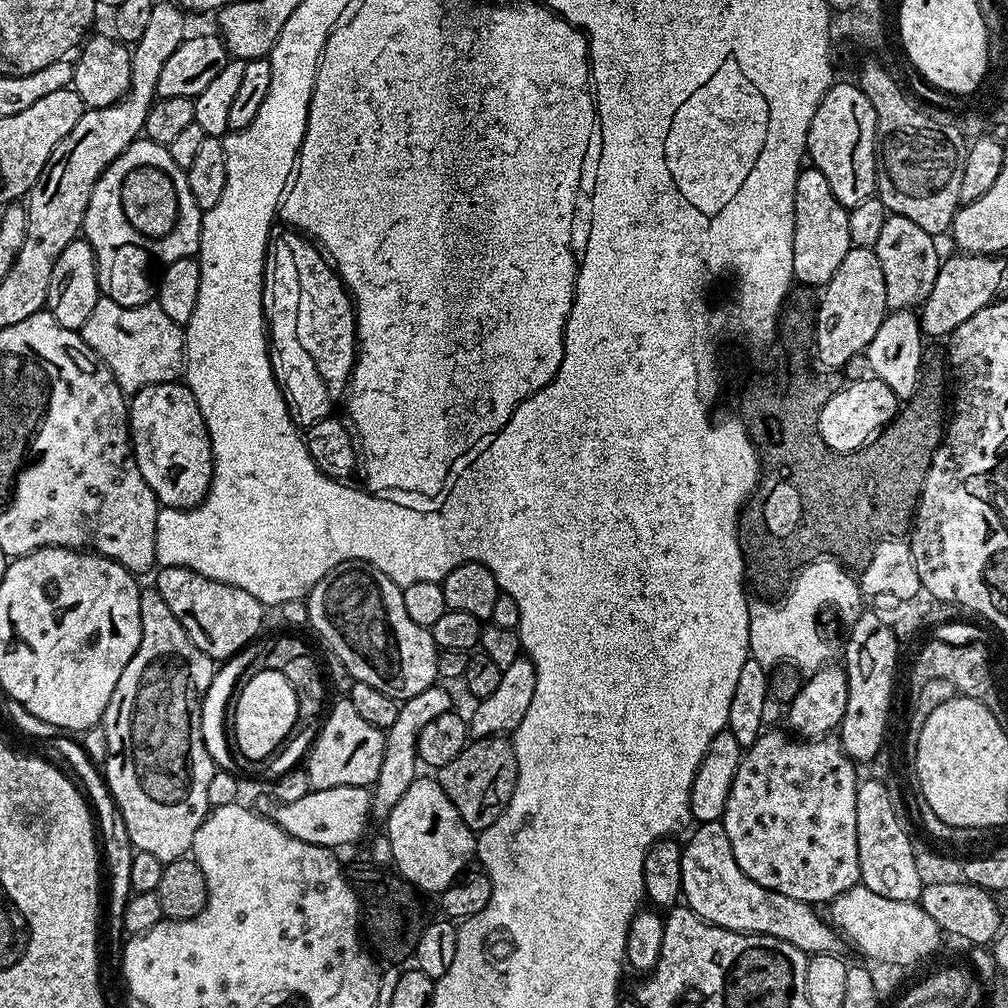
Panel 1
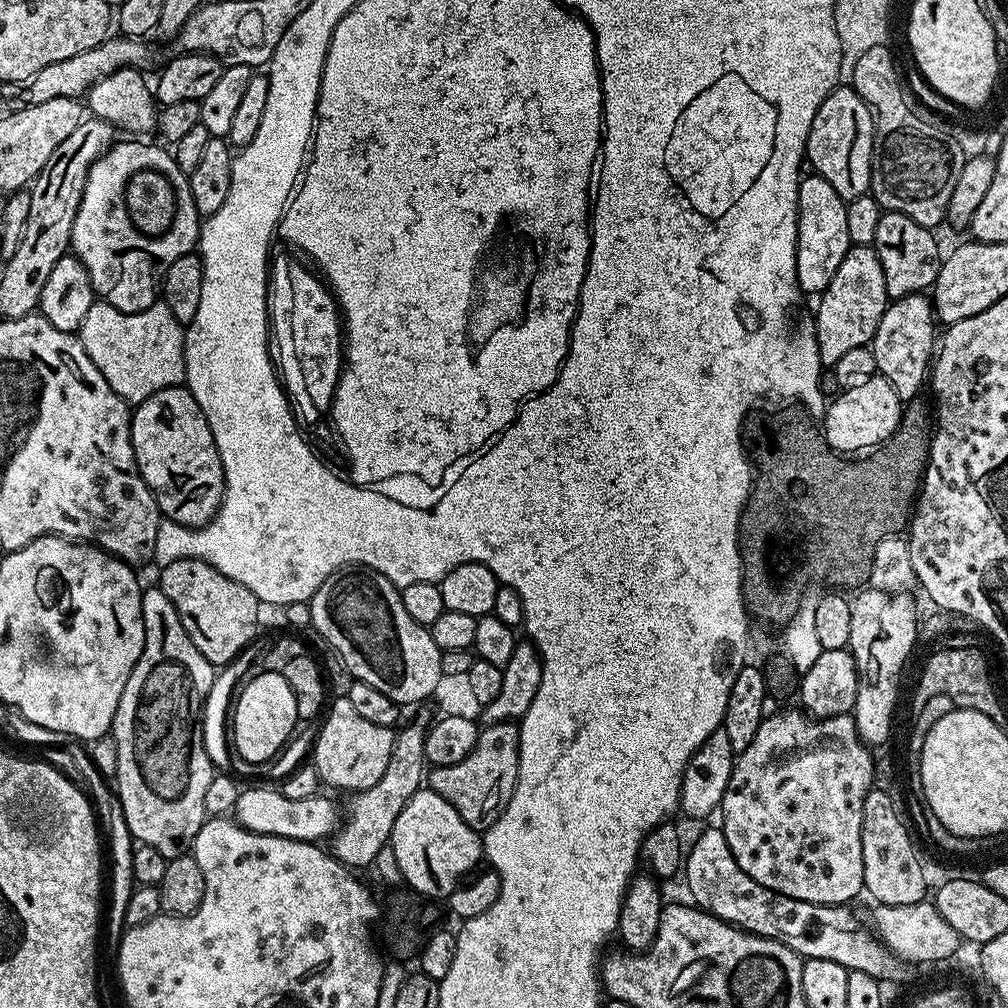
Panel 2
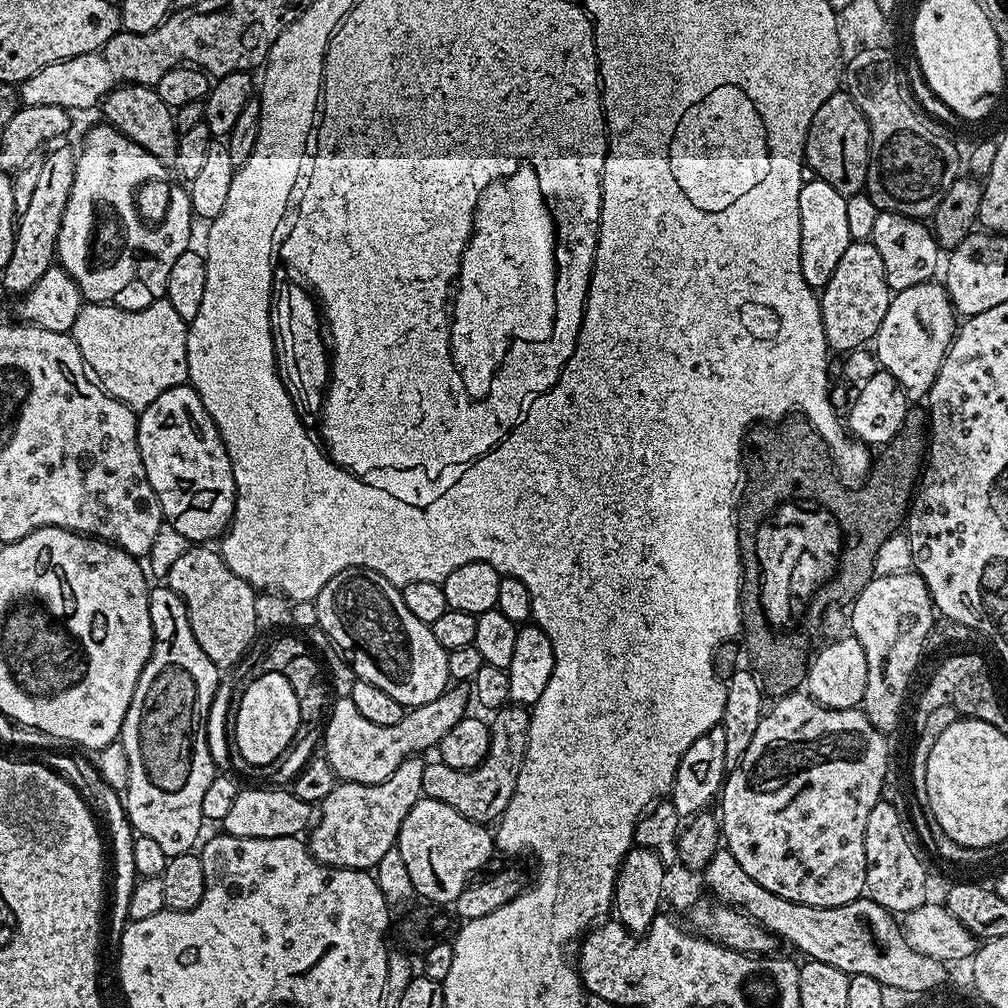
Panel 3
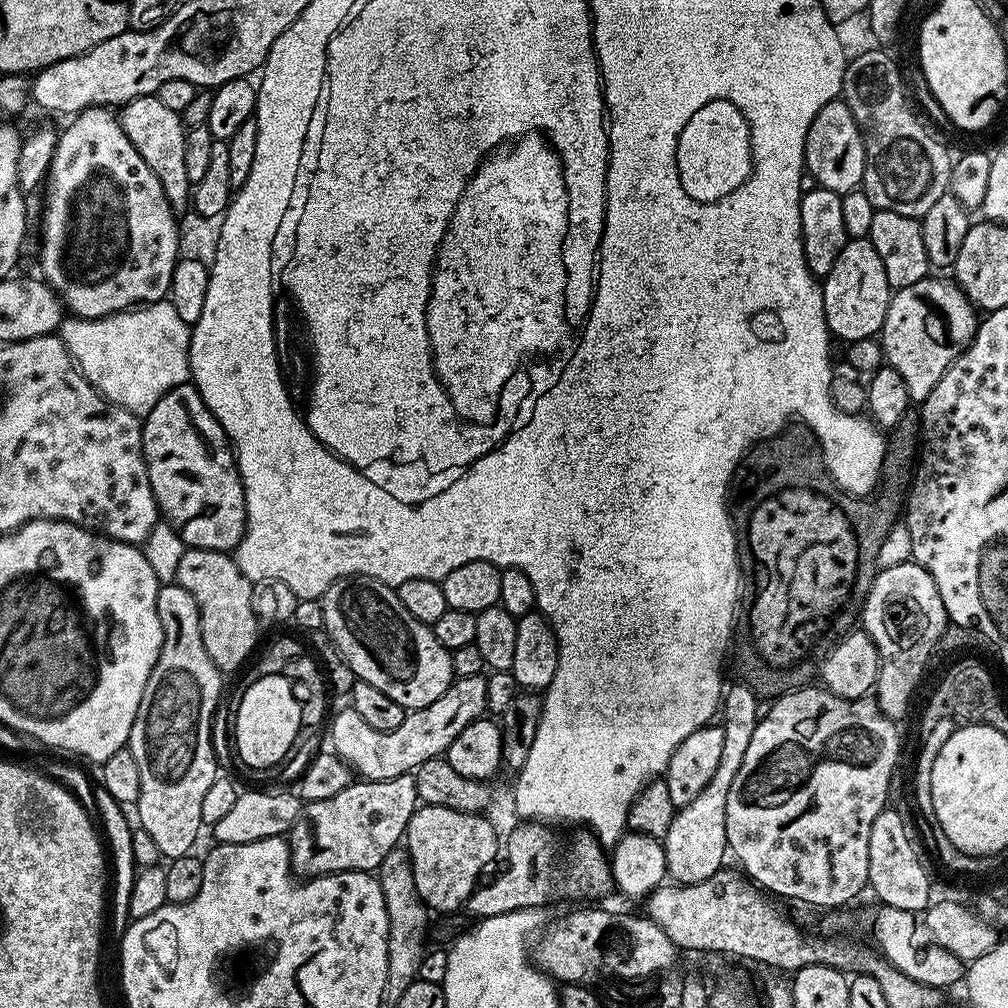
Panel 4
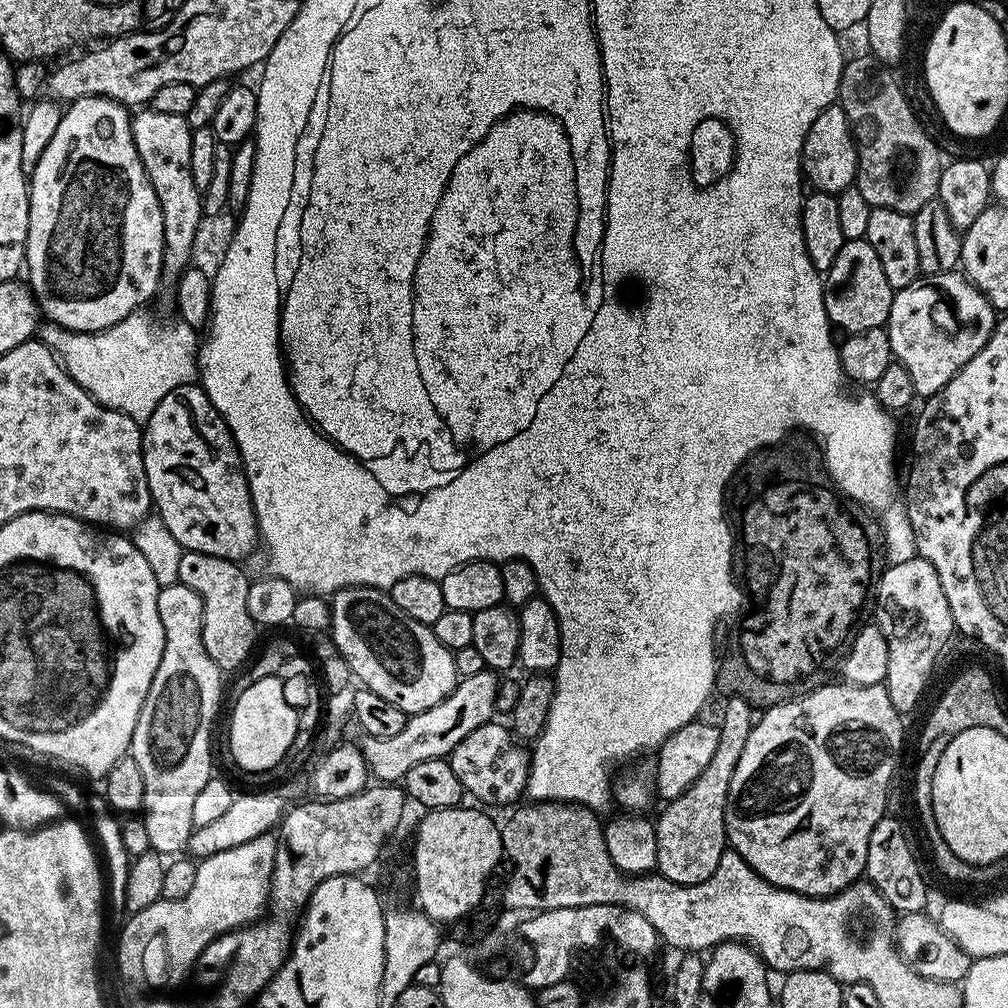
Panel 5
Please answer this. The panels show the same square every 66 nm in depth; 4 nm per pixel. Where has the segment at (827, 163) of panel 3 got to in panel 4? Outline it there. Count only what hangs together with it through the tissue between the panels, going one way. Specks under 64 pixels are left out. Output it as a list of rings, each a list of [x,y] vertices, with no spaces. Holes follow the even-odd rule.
[[[843,98],[826,102],[822,110],[810,122],[810,130],[806,130],[806,146],[804,147],[804,167],[807,175],[813,176],[815,183],[826,190],[838,193],[855,192],[864,182],[864,139],[858,130],[858,122],[854,122],[854,114],[850,114],[850,106],[846,106]]]

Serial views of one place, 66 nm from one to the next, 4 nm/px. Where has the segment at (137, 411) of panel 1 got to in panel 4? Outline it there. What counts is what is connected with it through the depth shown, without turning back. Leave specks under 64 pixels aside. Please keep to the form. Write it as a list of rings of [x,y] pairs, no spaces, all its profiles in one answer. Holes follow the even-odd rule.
[[[191,383],[178,385],[165,394],[162,399],[157,402],[152,410],[143,417],[142,427],[144,430],[144,461],[146,462],[146,470],[150,478],[150,486],[154,490],[154,498],[156,499],[156,507],[159,515],[168,519],[167,527],[171,531],[180,534],[181,545],[190,548],[205,548],[206,550],[214,550],[215,552],[231,553],[240,547],[240,539],[244,536],[244,527],[246,526],[246,502],[244,501],[244,489],[246,485],[240,481],[240,472],[236,469],[236,458],[233,449],[228,442],[228,435],[222,430],[222,426],[218,422],[218,418],[214,418],[214,414],[206,406],[206,402],[200,396],[200,392]]]

